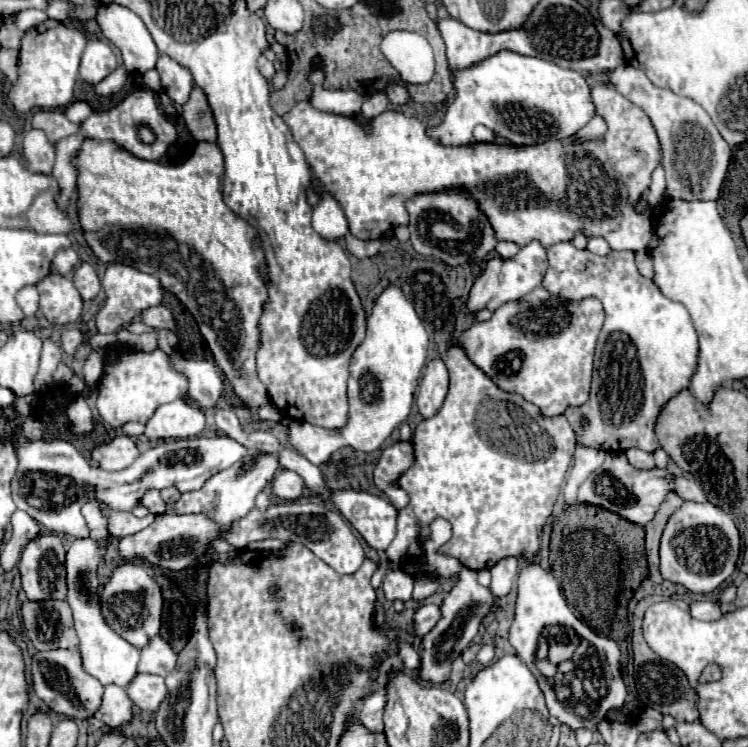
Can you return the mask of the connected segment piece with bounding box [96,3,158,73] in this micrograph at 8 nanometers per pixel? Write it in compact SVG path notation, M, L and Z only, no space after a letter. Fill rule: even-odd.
M116 3L100 5L96 11L96 23L106 39L120 49L128 71L146 73L156 67L156 43L144 27L144 21L134 11Z

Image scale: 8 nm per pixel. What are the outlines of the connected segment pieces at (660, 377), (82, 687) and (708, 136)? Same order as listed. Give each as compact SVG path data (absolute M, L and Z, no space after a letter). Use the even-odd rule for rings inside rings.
M558 243L548 247L548 271L544 275L544 287L562 299L586 299L596 297L606 311L606 321L598 339L596 359L594 359L594 377L590 399L580 407L568 407L566 419L574 427L578 441L586 447L596 447L608 453L624 453L626 449L642 449L654 453L660 449L654 425L664 405L676 397L680 391L690 387L690 379L698 367L698 335L694 323L682 303L676 303L660 293L652 279L646 279L638 273L632 251L612 251L608 257L594 255L590 251L580 251L572 243ZM580 417L588 419L588 427L578 431Z
M56 649L46 653L34 653L30 673L34 693L44 703L48 703L48 707L56 713L64 713L72 719L88 719L100 707L104 687L100 685L98 679L94 679L84 671L78 649Z
M620 65L610 73L610 83L650 117L660 145L662 167L666 171L666 197L680 201L716 201L732 159L730 145L714 127L710 115L692 99L684 99L670 89L660 89L650 83L642 69Z

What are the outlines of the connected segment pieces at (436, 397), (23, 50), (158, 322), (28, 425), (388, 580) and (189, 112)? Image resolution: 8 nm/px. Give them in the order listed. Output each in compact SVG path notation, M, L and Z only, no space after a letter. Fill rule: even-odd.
M432 359L426 363L424 377L420 383L420 393L416 397L418 411L424 419L434 417L442 407L448 393L448 371L442 359Z
M44 21L24 33L20 45L20 77L10 91L10 101L20 113L30 113L34 109L58 109L72 101L72 91L78 81L78 65L82 51L86 47L86 37L82 31L66 27L60 21Z
M156 305L156 307L150 307L150 309L142 311L140 319L150 327L162 327L162 329L174 329L176 327L172 311L164 305Z
M28 417L26 421L24 421L24 437L26 439L30 439L30 441L38 441L38 439L42 439L42 435L44 435L44 423L42 421L38 421L38 419L34 419L34 417Z
M394 569L386 573L382 581L382 591L390 601L410 601L412 599L412 575L402 569Z
M194 85L190 99L182 105L182 119L194 141L216 143L216 123L204 91Z

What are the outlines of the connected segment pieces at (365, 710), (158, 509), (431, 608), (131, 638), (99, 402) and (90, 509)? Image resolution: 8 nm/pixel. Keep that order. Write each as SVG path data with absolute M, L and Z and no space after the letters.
M384 689L376 691L374 695L370 695L362 705L360 705L360 711L358 711L358 719L372 731L382 731L384 725L382 725L382 715L384 715L384 703L386 703L386 695L384 695Z
M148 489L148 491L142 495L140 503L142 503L150 513L154 513L154 515L162 515L162 513L166 511L166 503L162 501L158 489Z
M422 605L414 617L412 617L412 625L414 625L414 635L424 637L440 619L440 609L438 605Z
M134 561L122 563L110 577L110 581L100 591L102 611L108 619L108 625L122 635L128 643L142 649L152 635L160 631L160 615L162 615L162 593L156 581L146 573L146 569Z
M116 347L110 359L104 359L104 373L98 381L96 407L108 425L120 429L128 421L148 423L160 405L184 395L188 395L188 379L170 367L168 355L162 349L146 353L128 347Z
M98 499L86 501L82 507L82 515L84 515L86 525L90 529L90 539L102 541L108 535L108 517L100 509L100 501Z

